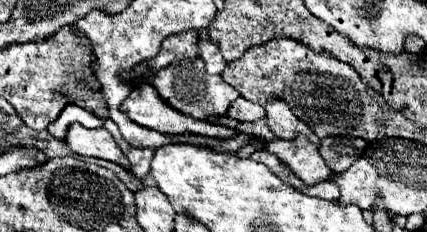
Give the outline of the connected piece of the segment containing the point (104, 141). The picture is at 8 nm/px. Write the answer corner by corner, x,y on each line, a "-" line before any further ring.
73,124
67,130
65,142
75,154
111,160
111,162
117,162
117,164
125,166
127,170
131,170
131,164
129,164
127,156
121,152
117,142
113,140
113,136
105,128
91,130
91,128
85,128
81,124

